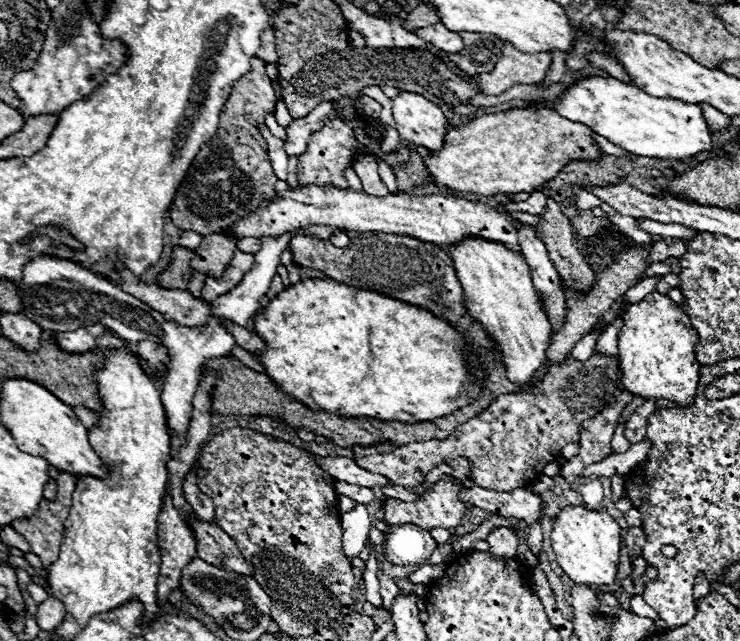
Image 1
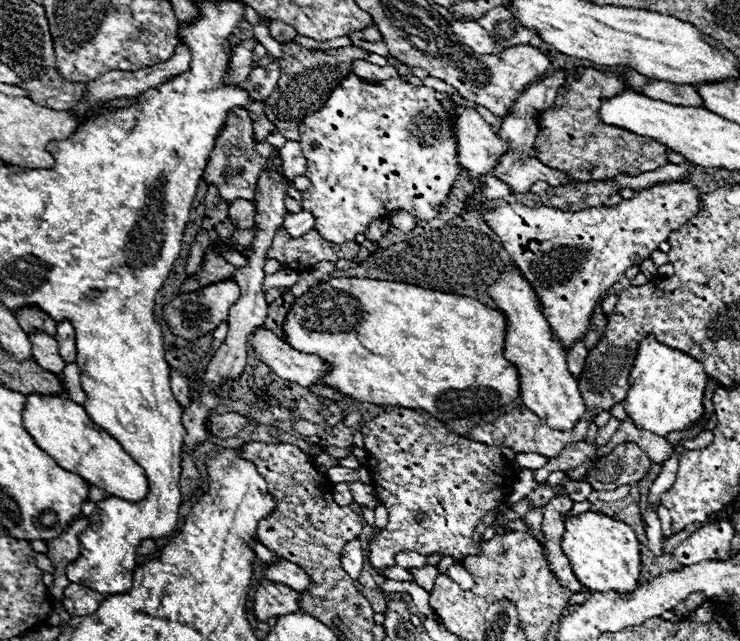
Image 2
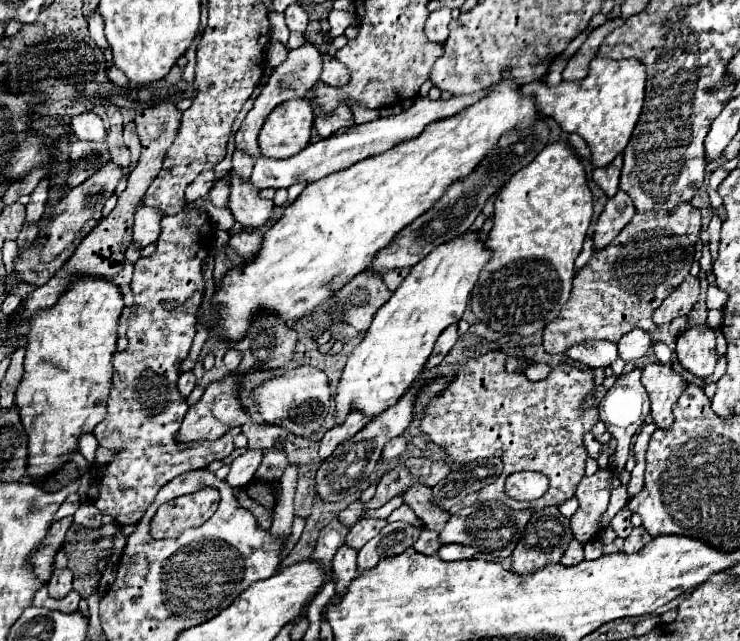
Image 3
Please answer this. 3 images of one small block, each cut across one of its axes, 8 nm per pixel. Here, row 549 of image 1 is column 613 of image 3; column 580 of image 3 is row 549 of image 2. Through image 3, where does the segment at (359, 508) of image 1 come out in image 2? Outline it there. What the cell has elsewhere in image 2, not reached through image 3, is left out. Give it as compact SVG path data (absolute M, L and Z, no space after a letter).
M354 538L352 542L348 542L342 550L342 568L344 572L352 578L352 580L358 580L360 576L360 570L364 566L364 550L362 550L362 544L358 538Z

